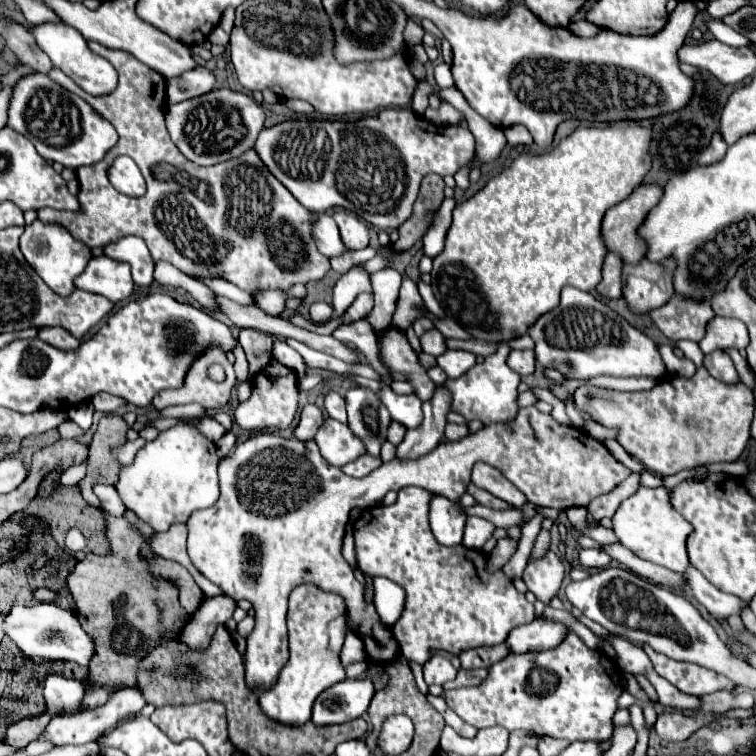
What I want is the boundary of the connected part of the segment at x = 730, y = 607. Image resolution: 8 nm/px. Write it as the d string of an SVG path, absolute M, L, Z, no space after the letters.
M694 567L686 571L686 583L694 593L694 597L718 619L728 619L730 615L742 615L742 611L748 607L748 603L742 601L740 597L718 591Z

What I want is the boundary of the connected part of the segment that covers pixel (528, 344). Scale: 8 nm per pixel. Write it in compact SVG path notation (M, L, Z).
M524 335L505 343L512 350L534 349L535 346L534 341L529 335Z

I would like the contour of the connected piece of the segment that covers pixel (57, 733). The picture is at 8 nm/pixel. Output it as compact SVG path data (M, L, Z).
M118 689L118 691L110 693L110 697L106 699L104 705L82 709L80 713L70 715L70 717L54 717L50 721L50 725L46 727L46 731L42 733L42 737L48 737L54 745L68 745L68 743L80 745L80 743L96 741L102 733L106 733L108 729L114 729L126 717L134 717L144 705L146 705L146 701L138 689Z

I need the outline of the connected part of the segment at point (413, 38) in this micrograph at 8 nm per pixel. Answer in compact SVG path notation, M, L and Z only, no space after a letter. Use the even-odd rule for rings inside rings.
M409 19L404 30L404 39L406 44L411 47L422 43L425 31L420 24L417 24L414 20Z

